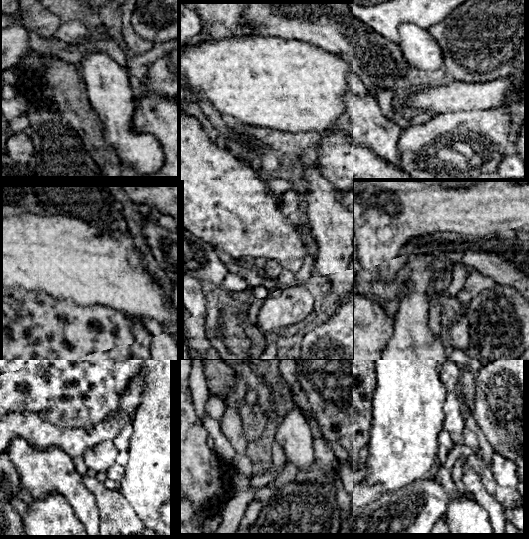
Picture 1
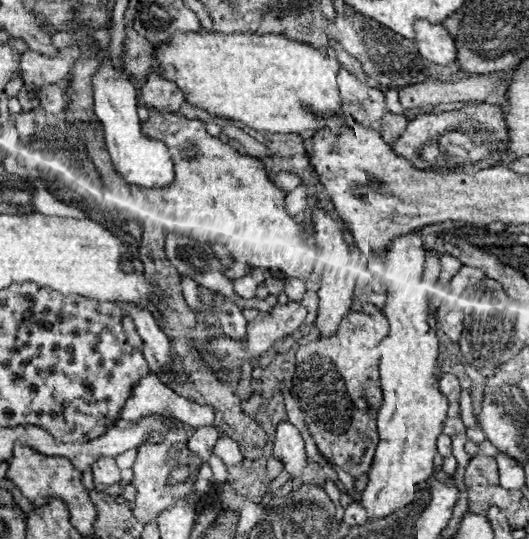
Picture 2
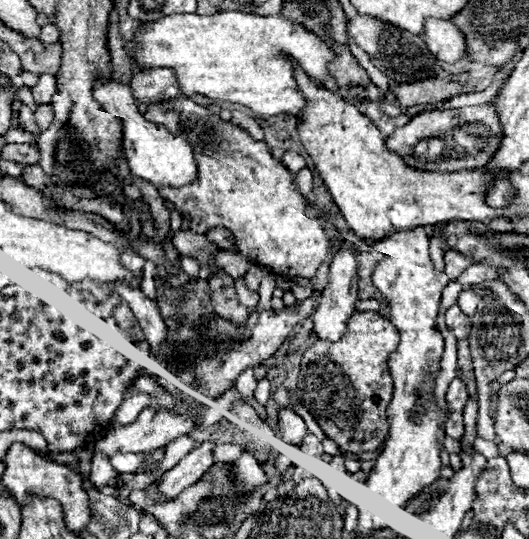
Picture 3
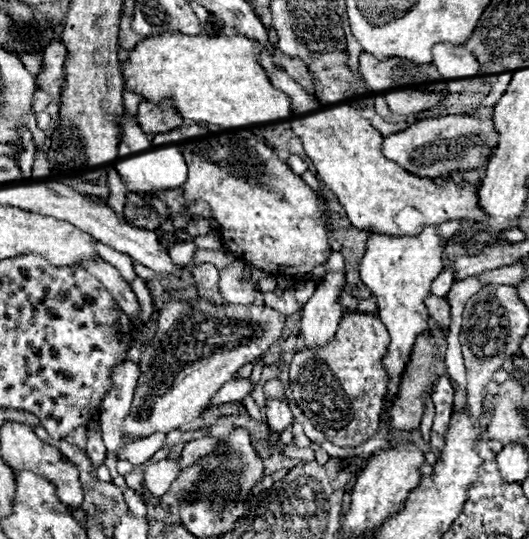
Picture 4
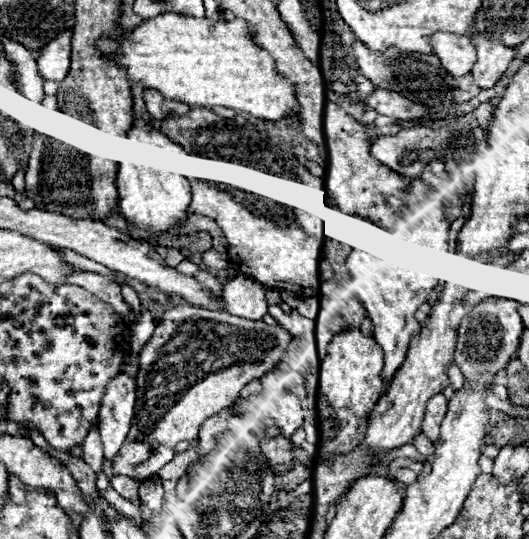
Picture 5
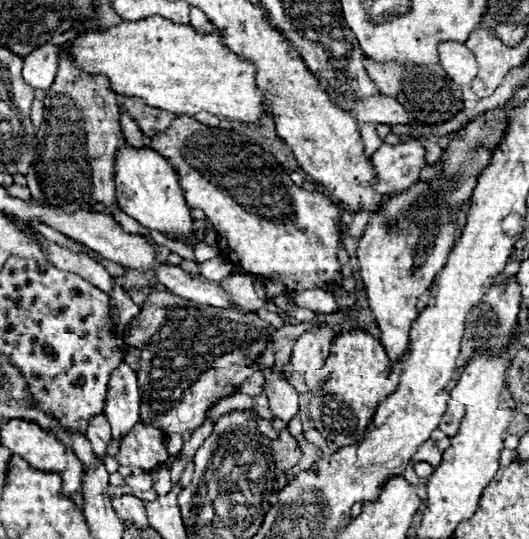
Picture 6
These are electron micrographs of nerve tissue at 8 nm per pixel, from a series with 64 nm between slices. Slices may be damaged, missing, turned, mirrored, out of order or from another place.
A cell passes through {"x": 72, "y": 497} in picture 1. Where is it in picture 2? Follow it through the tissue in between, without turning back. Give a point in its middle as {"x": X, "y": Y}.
{"x": 39, "y": 477}

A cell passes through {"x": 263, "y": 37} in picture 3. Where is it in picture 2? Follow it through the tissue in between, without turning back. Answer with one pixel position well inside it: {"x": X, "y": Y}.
{"x": 270, "y": 84}

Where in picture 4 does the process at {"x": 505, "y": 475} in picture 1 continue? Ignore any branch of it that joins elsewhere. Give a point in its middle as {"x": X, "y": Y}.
{"x": 513, "y": 461}

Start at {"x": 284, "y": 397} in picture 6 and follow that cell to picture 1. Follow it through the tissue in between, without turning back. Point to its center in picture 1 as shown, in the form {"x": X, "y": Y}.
{"x": 295, "y": 436}

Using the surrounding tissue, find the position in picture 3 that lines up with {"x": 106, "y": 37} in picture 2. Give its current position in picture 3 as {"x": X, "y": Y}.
{"x": 102, "y": 25}

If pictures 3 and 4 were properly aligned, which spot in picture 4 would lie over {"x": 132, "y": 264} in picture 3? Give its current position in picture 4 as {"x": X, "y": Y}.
{"x": 118, "y": 257}

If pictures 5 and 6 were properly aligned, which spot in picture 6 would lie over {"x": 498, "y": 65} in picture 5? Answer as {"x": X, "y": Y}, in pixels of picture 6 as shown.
{"x": 496, "y": 71}

